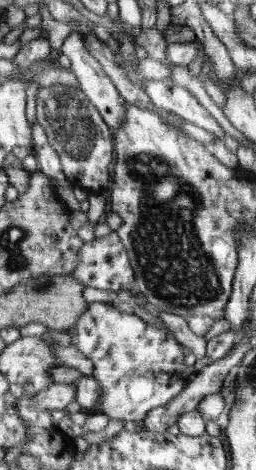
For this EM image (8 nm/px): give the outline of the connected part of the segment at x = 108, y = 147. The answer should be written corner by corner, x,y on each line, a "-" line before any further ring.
55,84
37,90
36,120
45,130
49,146
59,154
66,179
73,187
93,188
93,193
111,184
109,164
113,160
113,138
103,119
79,88

